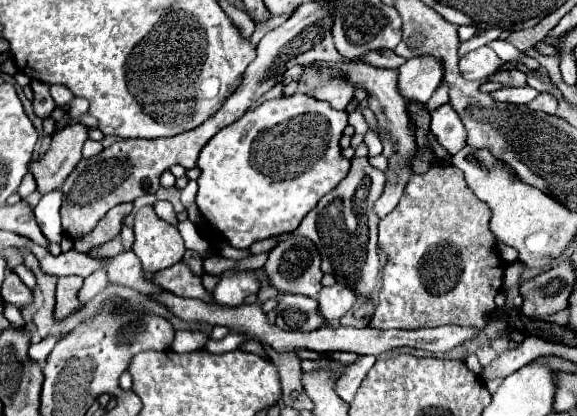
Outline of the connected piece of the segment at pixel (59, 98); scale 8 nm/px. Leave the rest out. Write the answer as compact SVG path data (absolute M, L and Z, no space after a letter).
M51 86L51 96L57 108L67 108L69 102L73 100L73 94L65 86Z

